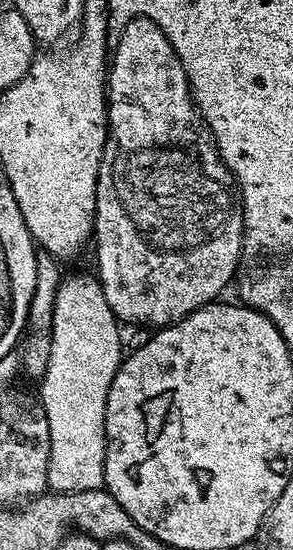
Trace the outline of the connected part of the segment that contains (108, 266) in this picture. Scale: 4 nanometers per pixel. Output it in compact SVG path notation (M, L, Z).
M135 19L122 29L115 40L114 50L110 55L110 66L107 68L108 82L106 98L108 100L108 140L104 146L102 165L96 182L96 225L94 244L96 243L96 271L98 286L104 294L104 303L110 305L113 316L121 324L145 323L151 329L169 327L184 319L192 311L208 303L219 300L224 286L232 279L236 266L242 260L244 250L244 205L240 201L240 189L231 169L222 161L216 142L207 123L200 117L192 101L192 91L188 88L188 76L184 74L184 63L174 53L166 33L149 19Z

